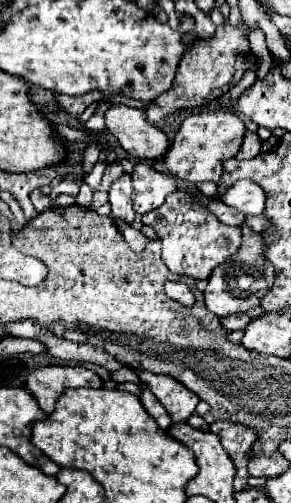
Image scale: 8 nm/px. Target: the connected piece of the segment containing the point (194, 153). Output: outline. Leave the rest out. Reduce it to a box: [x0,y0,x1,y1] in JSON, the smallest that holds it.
[164,109,246,183]

